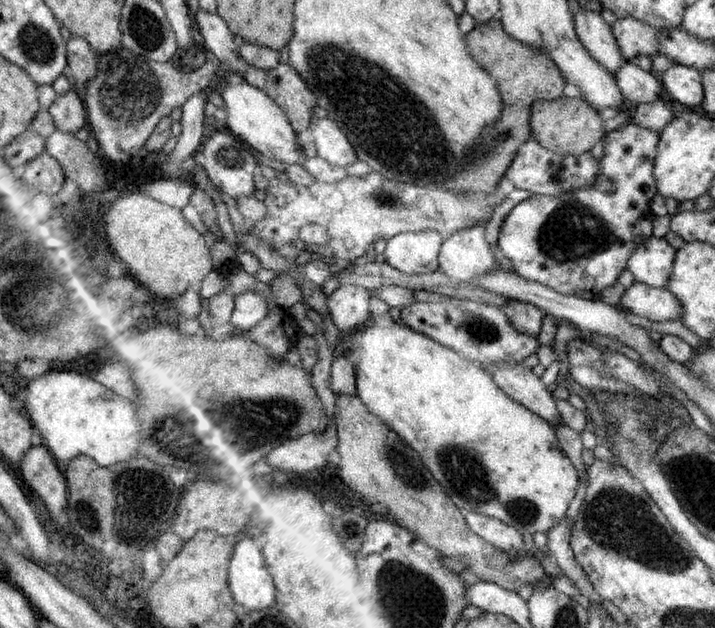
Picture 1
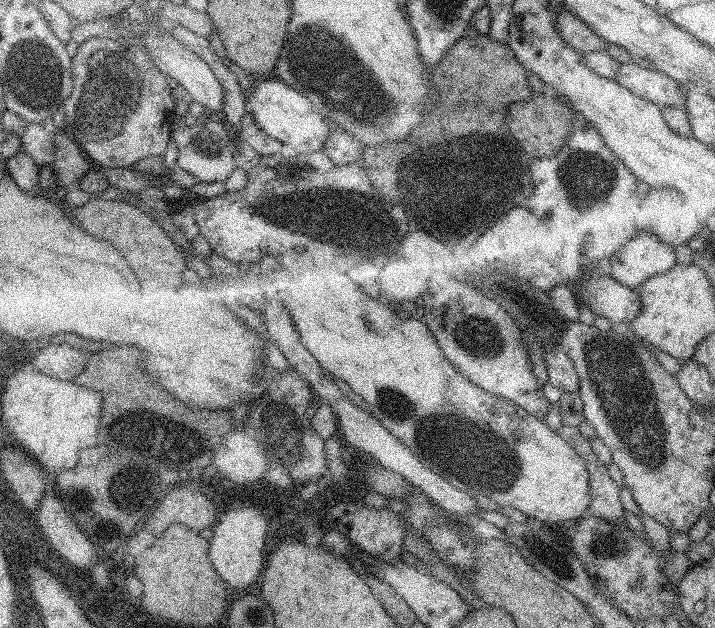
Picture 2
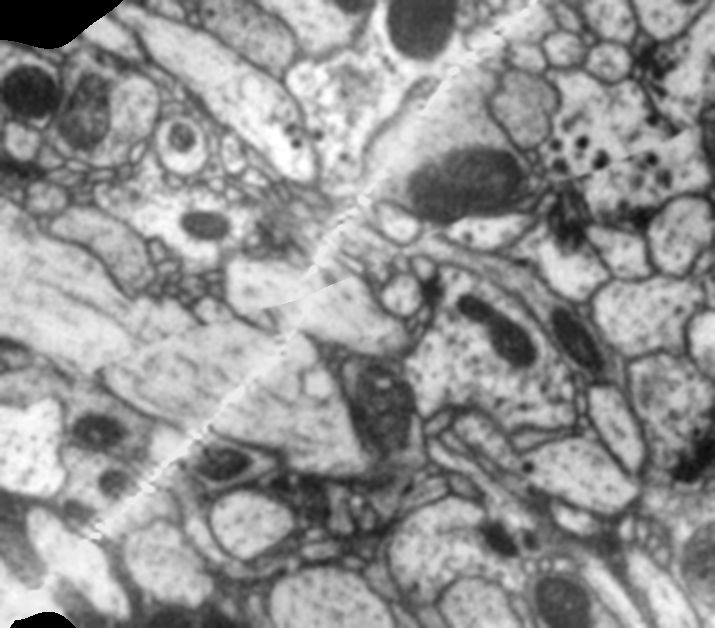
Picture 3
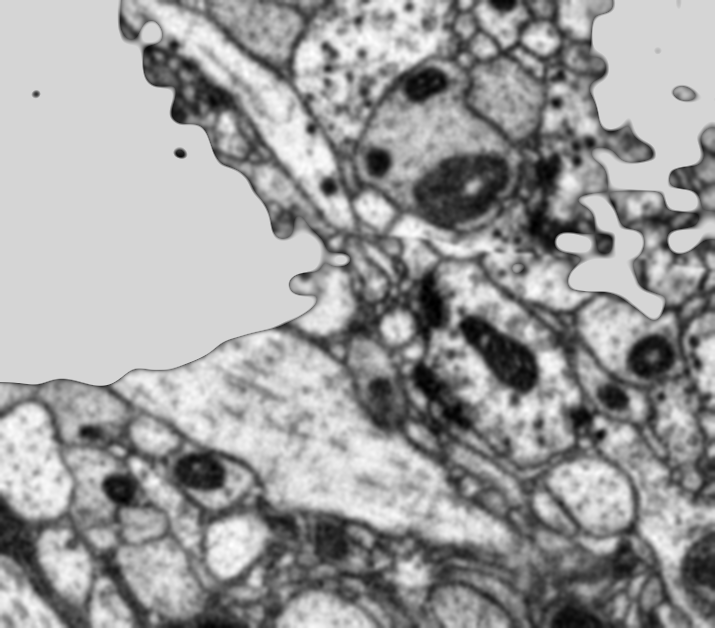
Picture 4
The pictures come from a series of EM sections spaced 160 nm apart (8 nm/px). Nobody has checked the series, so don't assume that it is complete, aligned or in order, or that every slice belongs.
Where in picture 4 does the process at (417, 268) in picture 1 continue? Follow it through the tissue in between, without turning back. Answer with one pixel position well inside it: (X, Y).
(399, 324)

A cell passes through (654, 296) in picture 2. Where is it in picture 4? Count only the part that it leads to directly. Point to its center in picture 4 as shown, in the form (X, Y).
(635, 341)

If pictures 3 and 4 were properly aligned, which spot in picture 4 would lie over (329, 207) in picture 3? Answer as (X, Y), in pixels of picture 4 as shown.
(326, 191)

